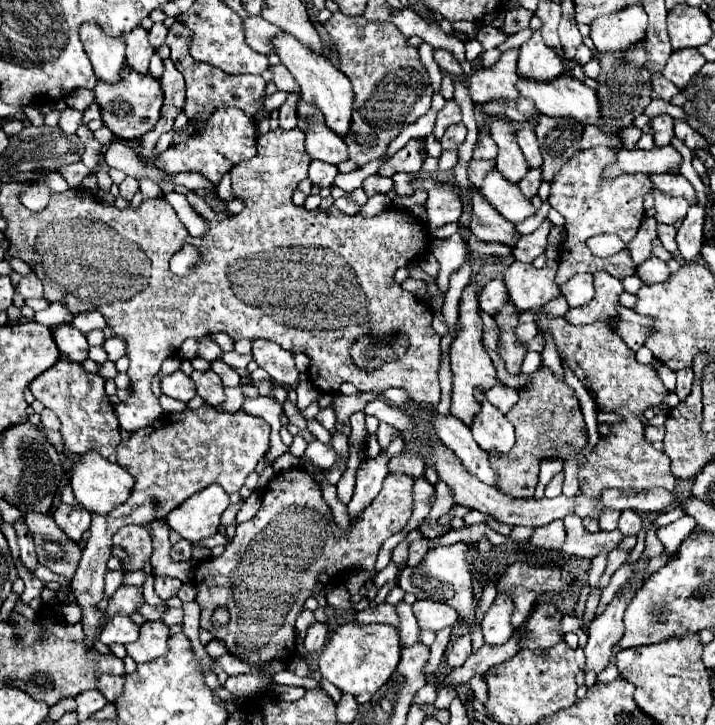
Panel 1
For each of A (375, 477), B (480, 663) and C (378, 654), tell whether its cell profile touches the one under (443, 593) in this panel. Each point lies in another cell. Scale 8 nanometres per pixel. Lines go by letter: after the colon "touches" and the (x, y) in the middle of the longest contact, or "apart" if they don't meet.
A: apart
B: apart
C: apart

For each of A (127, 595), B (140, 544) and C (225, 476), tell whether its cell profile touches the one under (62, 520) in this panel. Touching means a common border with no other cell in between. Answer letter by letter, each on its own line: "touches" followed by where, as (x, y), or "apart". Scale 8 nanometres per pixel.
A: apart
B: apart
C: touches (90, 521)

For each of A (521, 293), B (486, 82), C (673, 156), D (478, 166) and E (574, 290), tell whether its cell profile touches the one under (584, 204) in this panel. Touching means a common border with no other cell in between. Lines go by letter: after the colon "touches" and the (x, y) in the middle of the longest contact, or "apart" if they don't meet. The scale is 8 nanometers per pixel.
A: touches (555, 280)
B: apart
C: touches (621, 174)
D: apart
E: touches (574, 275)

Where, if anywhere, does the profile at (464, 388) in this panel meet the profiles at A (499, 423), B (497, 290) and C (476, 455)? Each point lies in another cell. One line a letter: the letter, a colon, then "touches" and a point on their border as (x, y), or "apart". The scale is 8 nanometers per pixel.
A: touches (477, 401)
B: touches (478, 301)
C: touches (460, 420)

